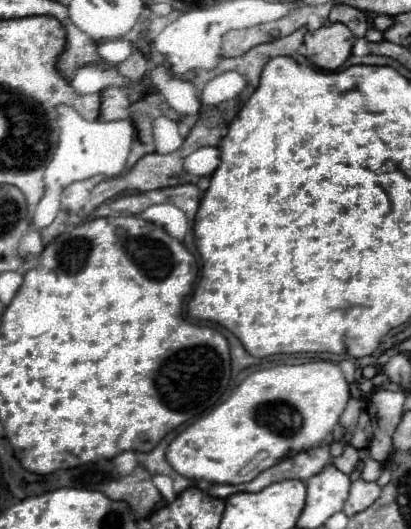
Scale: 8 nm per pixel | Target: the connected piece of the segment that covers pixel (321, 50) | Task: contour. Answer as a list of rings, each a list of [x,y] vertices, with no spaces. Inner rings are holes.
[[[330,23],[316,31],[308,31],[304,45],[308,49],[306,59],[326,71],[334,71],[348,59],[356,37],[342,23]]]

